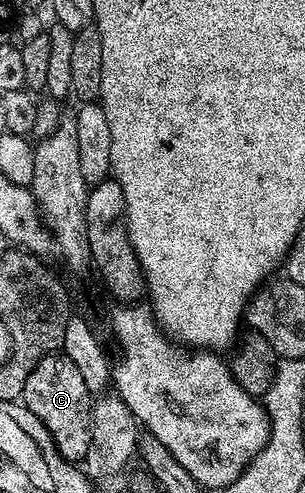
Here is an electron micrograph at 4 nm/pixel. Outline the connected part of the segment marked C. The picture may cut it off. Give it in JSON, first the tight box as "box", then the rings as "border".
{"box":[20,354,92,462],"border":[[[51,354],[39,360],[24,382],[20,400],[28,411],[36,414],[63,458],[71,462],[85,461],[90,441],[92,394],[72,358],[64,354]]]}

